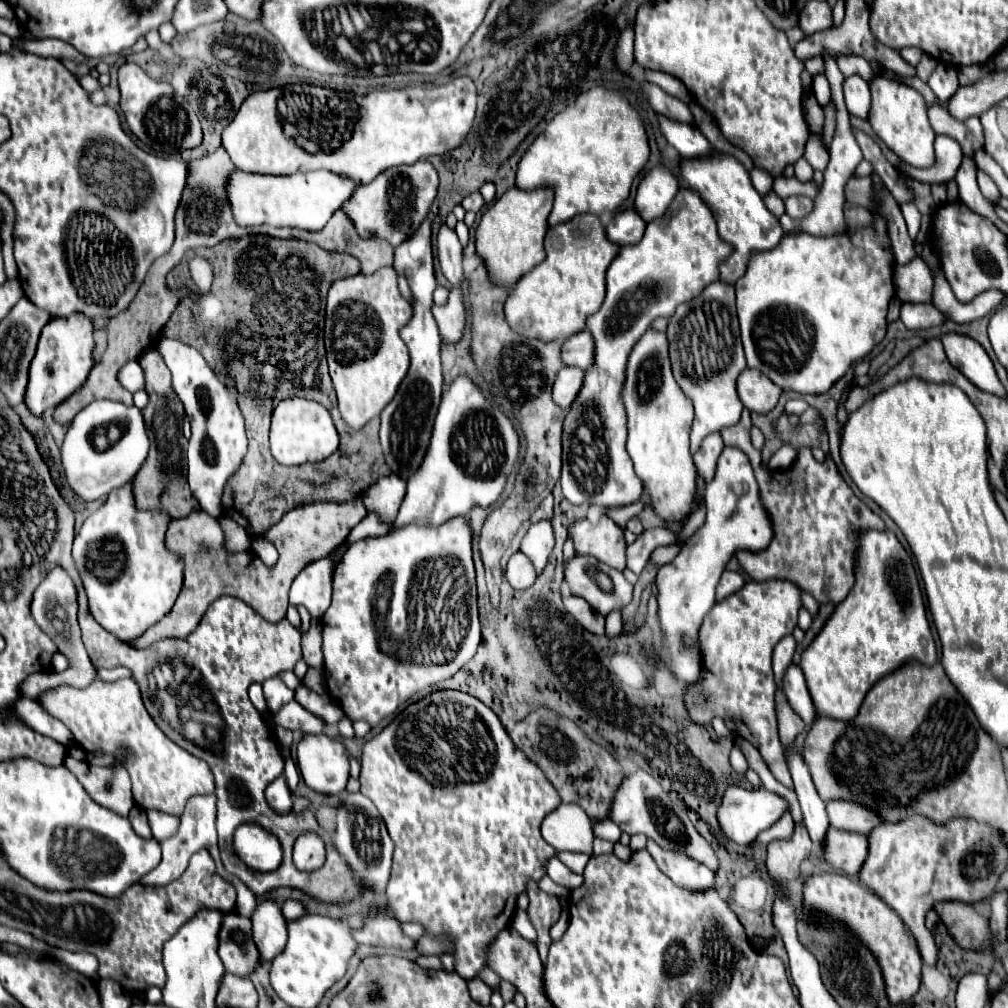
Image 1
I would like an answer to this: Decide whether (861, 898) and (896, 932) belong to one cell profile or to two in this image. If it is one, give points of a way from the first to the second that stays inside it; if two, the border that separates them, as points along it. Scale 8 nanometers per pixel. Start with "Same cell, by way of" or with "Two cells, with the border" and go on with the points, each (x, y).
Same cell, by way of (869, 900)

